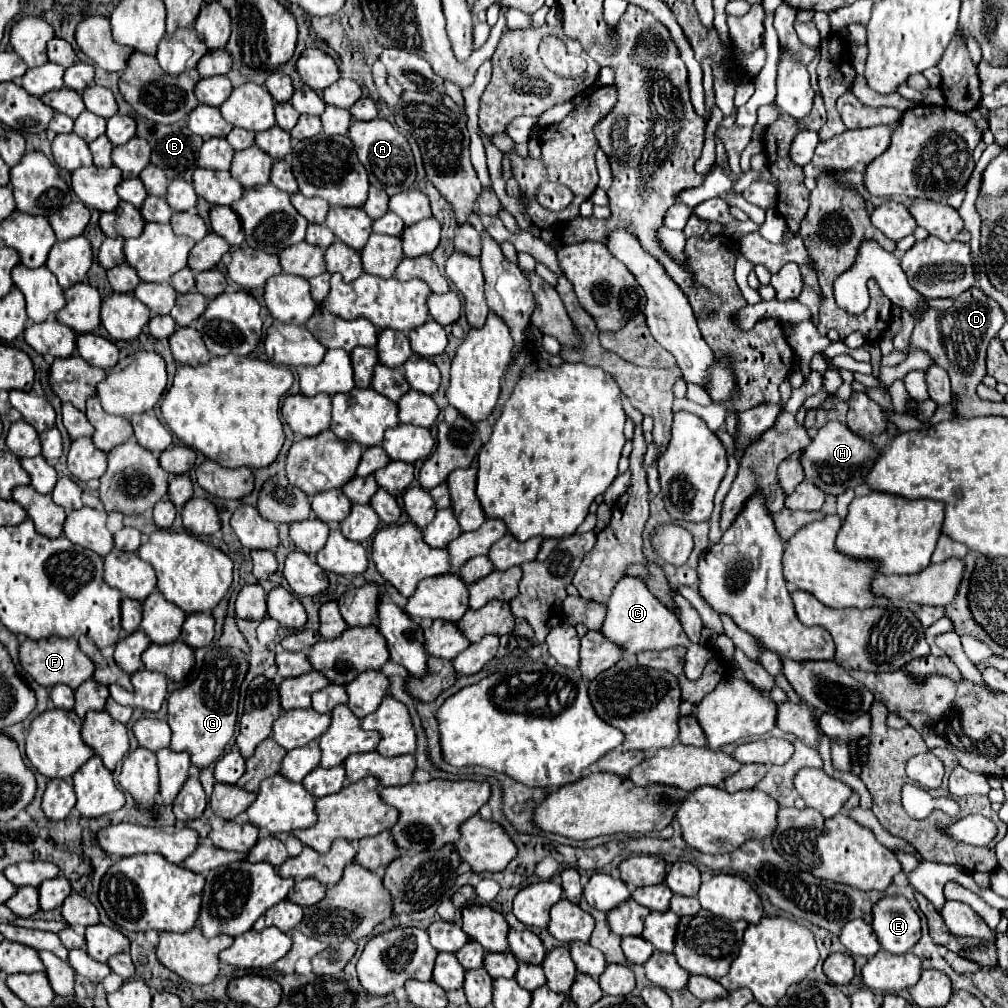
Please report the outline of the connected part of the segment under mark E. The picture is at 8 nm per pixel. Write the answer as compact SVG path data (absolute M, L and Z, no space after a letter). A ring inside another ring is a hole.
M887 895L875 903L871 925L881 947L889 953L907 953L921 935L919 915L901 895Z

